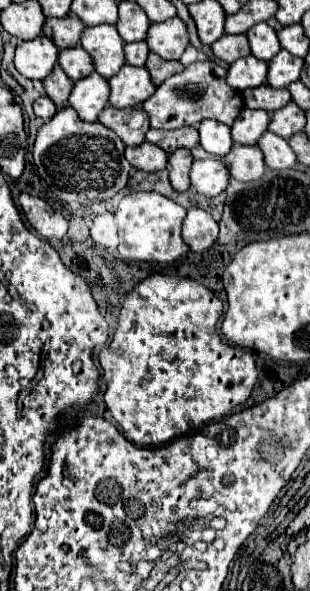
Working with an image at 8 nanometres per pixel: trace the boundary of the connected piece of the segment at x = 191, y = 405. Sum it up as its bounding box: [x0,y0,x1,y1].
[99,275,257,447]

